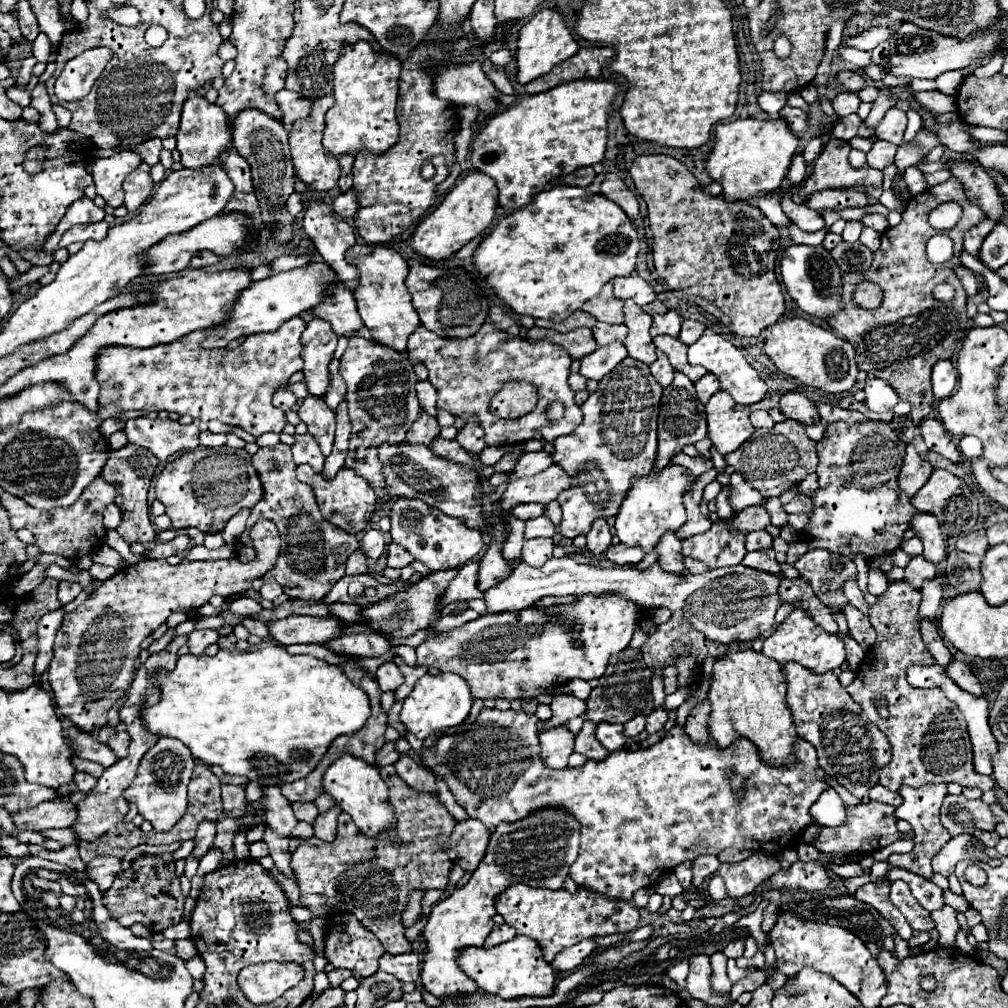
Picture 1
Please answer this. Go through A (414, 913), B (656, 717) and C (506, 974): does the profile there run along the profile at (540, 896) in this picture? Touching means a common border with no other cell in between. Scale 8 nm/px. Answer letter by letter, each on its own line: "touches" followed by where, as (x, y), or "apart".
A: apart
B: apart
C: touches (537, 944)

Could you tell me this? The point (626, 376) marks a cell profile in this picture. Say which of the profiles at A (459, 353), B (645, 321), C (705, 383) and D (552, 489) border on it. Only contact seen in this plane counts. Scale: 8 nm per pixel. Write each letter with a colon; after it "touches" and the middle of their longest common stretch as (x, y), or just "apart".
A: touches (574, 428)
B: touches (638, 360)
C: apart
D: touches (567, 474)

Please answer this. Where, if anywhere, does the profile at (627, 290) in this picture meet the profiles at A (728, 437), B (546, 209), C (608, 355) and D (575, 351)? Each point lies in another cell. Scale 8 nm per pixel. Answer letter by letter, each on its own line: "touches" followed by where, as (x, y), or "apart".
A: apart
B: touches (622, 276)
C: apart
D: apart

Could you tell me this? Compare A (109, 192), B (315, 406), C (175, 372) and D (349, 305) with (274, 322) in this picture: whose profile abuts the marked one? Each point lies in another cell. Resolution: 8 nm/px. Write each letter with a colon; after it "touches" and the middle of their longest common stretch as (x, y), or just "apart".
A: apart
B: apart
C: touches (273, 330)
D: touches (325, 297)

